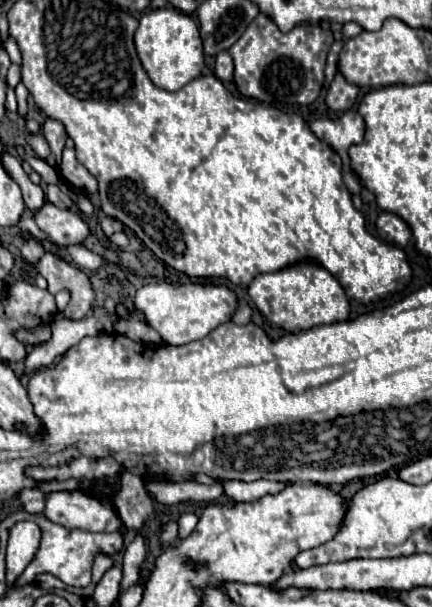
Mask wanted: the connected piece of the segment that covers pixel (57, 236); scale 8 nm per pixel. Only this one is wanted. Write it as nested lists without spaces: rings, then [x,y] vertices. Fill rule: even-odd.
[[[49,201],[35,213],[35,223],[59,245],[81,245],[89,237],[89,223],[77,209],[59,209]]]

